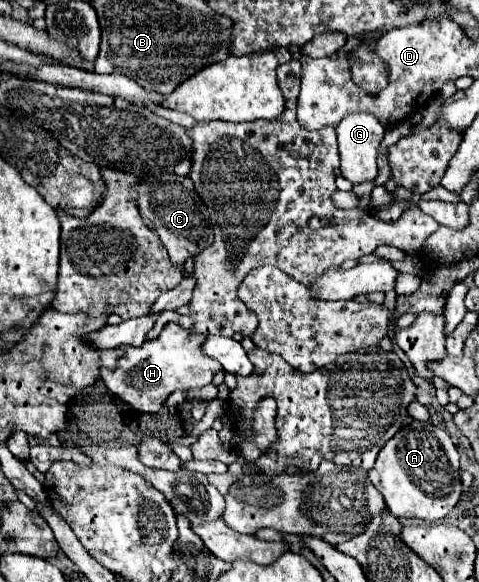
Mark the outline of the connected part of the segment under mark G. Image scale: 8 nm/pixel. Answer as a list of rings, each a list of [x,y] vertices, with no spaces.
[[[347,113],[337,125],[341,173],[353,185],[377,177],[377,151],[385,129],[373,113]]]

